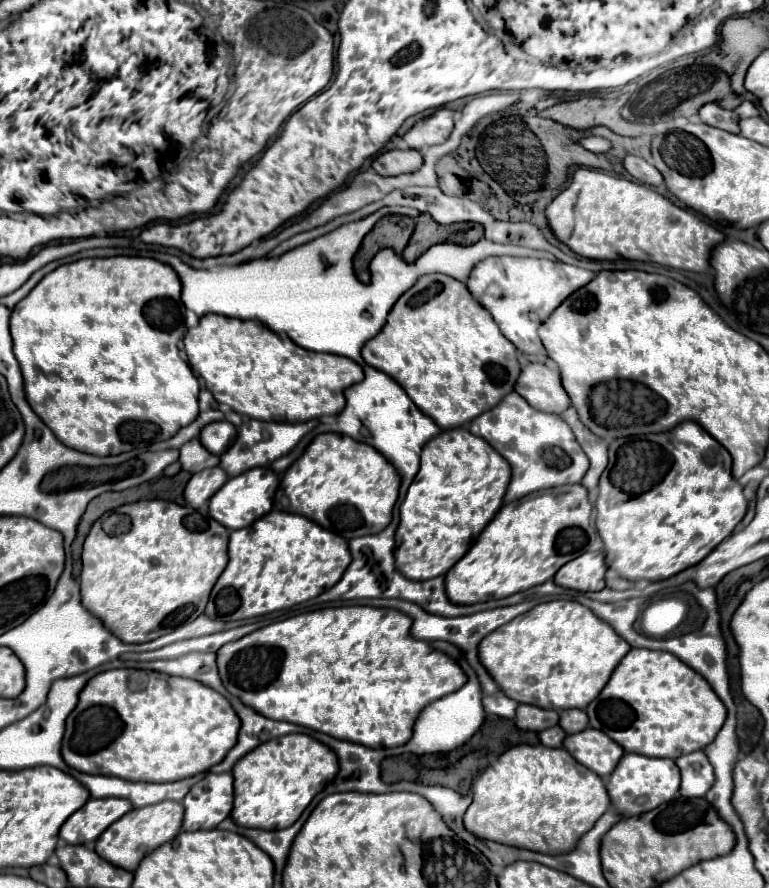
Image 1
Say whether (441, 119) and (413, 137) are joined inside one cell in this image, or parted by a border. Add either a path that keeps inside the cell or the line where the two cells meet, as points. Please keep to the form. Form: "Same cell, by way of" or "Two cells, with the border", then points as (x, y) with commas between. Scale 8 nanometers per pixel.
Same cell, by way of (427, 128)

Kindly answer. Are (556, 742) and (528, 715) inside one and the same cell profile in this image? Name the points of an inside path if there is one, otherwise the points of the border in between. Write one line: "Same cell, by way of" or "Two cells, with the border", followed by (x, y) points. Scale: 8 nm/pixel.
Two cells, with the border (538, 733), (542, 732), (542, 730), (547, 730), (548, 728), (553, 728), (554, 726), (558, 725)

